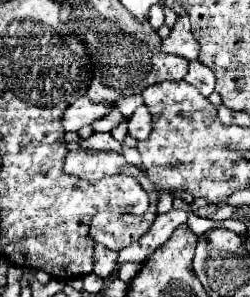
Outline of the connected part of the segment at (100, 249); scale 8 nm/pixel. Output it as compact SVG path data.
M96 244L96 248L94 248L94 274L102 276L102 278L110 278L112 272L116 270L116 264L118 264L118 252L114 252L102 244Z

